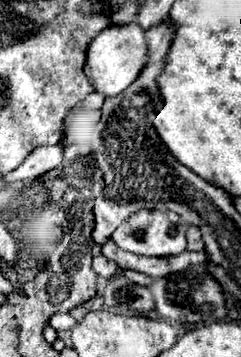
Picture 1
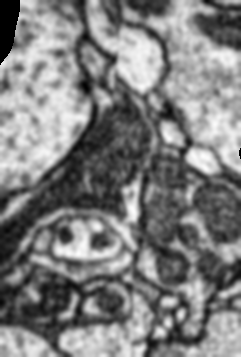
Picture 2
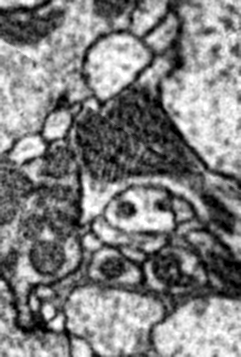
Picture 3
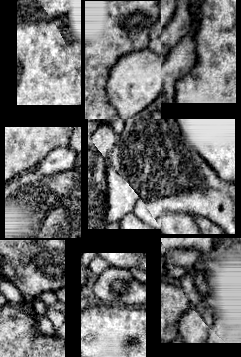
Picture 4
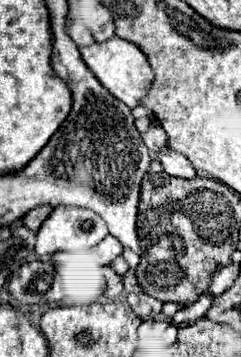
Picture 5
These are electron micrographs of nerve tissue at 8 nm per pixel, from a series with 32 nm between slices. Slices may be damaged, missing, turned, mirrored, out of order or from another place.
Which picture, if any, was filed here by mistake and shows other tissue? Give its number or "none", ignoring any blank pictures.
none

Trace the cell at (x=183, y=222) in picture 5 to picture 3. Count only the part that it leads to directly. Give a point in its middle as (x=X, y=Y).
(x=27, y=216)

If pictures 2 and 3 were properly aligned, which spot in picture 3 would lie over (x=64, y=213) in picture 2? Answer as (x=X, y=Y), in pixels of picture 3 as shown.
(x=164, y=182)

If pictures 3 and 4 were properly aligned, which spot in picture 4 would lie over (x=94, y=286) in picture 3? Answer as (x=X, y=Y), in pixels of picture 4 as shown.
(x=103, y=306)

